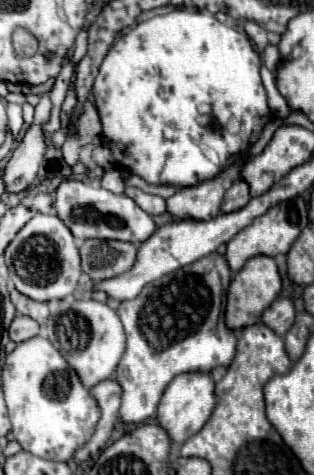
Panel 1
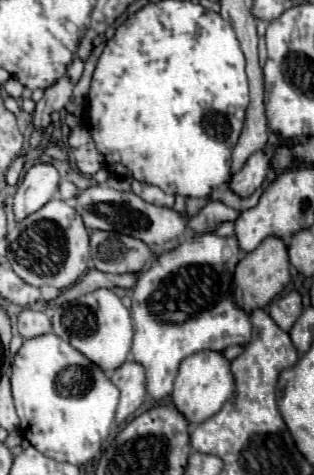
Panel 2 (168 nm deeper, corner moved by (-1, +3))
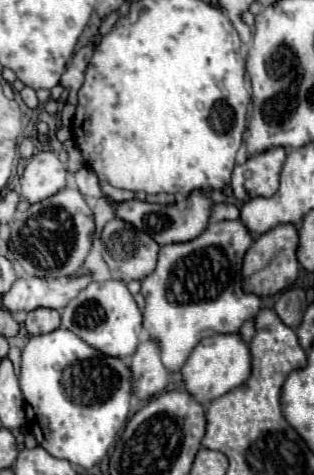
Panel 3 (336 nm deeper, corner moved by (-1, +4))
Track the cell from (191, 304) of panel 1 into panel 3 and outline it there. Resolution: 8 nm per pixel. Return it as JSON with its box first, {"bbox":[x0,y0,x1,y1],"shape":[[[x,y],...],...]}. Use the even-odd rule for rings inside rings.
{"bbox":[141,221,261,373],"shape":[[[221,221],[209,223],[209,227],[189,243],[171,243],[159,249],[159,261],[153,273],[149,273],[141,281],[141,293],[145,297],[145,311],[143,311],[143,329],[149,333],[151,339],[157,339],[161,347],[161,361],[169,373],[175,373],[183,367],[185,359],[193,351],[193,347],[215,333],[237,333],[247,319],[253,319],[261,307],[261,299],[257,295],[247,295],[241,289],[241,263],[247,247],[251,245],[253,237],[245,229],[245,225],[237,221]]]}

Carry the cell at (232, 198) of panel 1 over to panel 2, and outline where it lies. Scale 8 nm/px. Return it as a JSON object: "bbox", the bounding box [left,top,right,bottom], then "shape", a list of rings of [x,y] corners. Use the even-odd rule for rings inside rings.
{"bbox":[229,150,271,198],"shape":[[[259,150],[247,158],[247,162],[239,172],[231,176],[229,186],[237,196],[247,198],[257,188],[263,186],[263,180],[269,176],[269,172],[271,172],[271,156],[265,150]]]}

